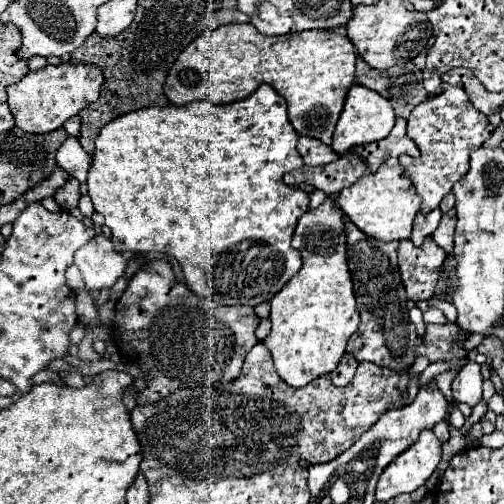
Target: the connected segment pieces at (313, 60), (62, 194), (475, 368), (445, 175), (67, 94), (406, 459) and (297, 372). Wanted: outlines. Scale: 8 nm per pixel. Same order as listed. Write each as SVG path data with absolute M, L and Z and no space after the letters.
M225 24L221 28L203 32L179 54L179 58L167 74L163 90L165 96L177 106L195 100L209 100L211 104L229 104L247 98L257 90L259 84L265 82L285 98L289 108L289 120L299 136L309 136L325 144L331 144L335 124L343 110L345 94L353 84L355 60L357 52L351 40L347 36L339 36L333 30L305 30L285 36L265 36L253 24Z
M69 178L69 182L65 184L65 186L61 186L57 192L55 192L55 200L57 200L57 204L61 206L61 210L65 210L65 212L69 212L71 208L77 208L77 204L79 204L79 182L75 180L75 178Z
M467 360L467 364L457 372L453 380L453 400L455 402L467 402L469 406L475 406L481 400L481 368L477 362Z
M443 84L443 92L417 104L407 120L407 136L421 150L419 158L401 156L399 162L405 174L413 180L417 194L421 196L421 212L435 210L441 198L451 192L453 184L459 182L469 170L469 154L477 150L493 132L493 124L485 114L473 108L463 86Z
M63 62L59 66L47 64L43 70L29 72L21 82L7 86L7 104L15 116L15 122L21 130L29 134L45 134L61 128L71 116L79 114L93 100L99 98L103 84L101 70L93 64L69 64Z
M431 430L421 432L417 444L407 448L381 472L381 480L377 482L375 498L379 502L387 502L403 492L413 492L427 482L433 474L441 458L441 442Z
M331 198L301 216L291 244L301 252L303 266L285 284L285 288L271 298L269 318L273 328L263 344L273 354L277 374L289 386L299 388L337 368L341 356L345 354L347 340L359 326L359 312L347 268L343 216L333 206Z

